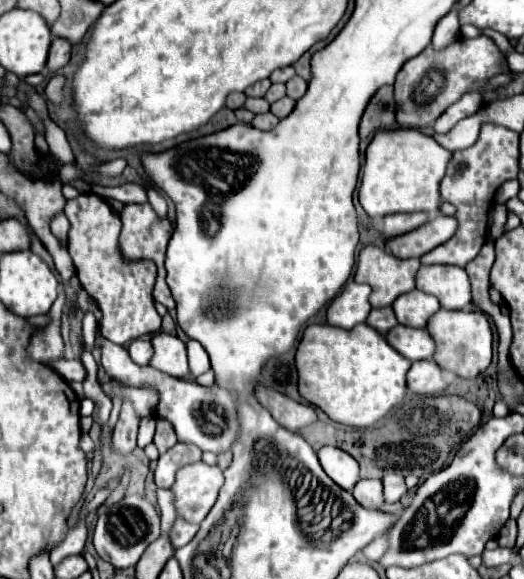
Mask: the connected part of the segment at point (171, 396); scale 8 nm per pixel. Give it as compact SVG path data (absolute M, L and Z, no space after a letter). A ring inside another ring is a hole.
M153 373L153 387L157 387L161 399L157 405L157 415L167 419L177 433L177 441L193 443L201 451L223 453L233 447L239 437L237 405L233 395L221 387L201 387L195 381L169 377L165 373Z

